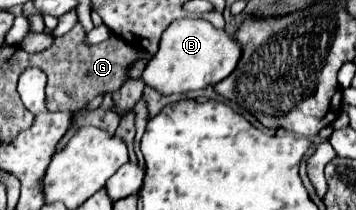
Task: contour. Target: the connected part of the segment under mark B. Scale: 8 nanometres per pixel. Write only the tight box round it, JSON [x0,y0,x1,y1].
[142,17,240,95]

